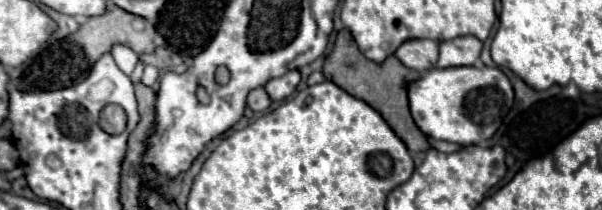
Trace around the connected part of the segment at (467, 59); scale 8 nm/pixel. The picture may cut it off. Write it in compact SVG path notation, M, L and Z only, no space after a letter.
M457 37L439 45L439 69L477 65L483 43L477 37Z

